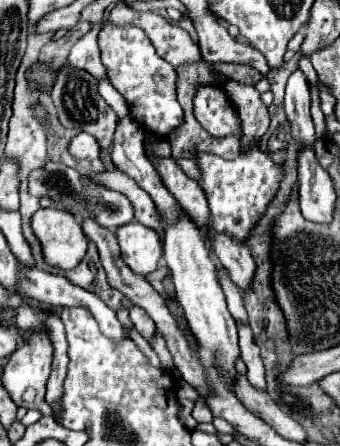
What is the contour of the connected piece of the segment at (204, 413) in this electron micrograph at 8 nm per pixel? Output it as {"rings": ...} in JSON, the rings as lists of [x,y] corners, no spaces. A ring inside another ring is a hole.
{"rings":[[[199,396],[199,398],[195,400],[193,418],[195,418],[199,424],[201,424],[201,422],[213,422],[213,414],[211,414],[211,410],[205,406],[205,398],[203,398],[203,396]]]}

